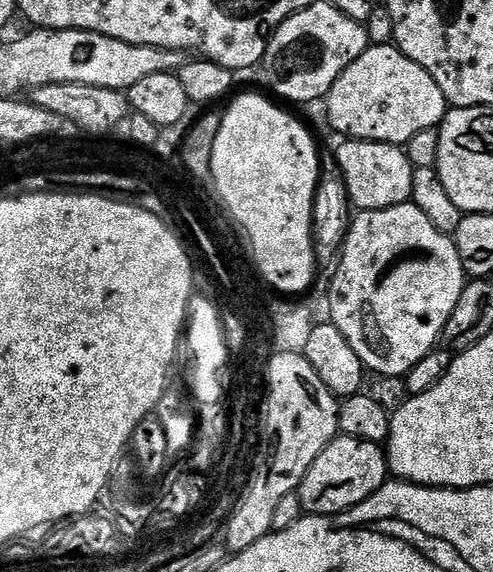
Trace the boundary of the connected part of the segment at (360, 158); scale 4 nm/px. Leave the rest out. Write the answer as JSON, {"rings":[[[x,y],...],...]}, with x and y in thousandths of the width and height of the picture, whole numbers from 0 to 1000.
{"rings":[[[712,241],[700,243],[696,250],[682,266],[677,287],[696,308],[696,332],[714,364],[718,360],[730,371],[765,371],[834,351],[840,325],[838,290],[817,257]]]}

